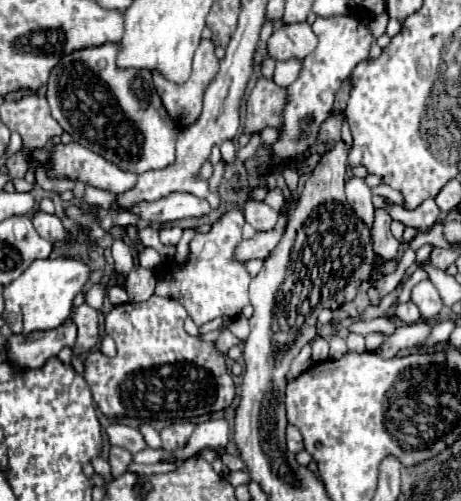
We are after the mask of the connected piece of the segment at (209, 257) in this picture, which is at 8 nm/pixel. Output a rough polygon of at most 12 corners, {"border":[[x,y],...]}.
{"border":[[227,211],[171,263],[155,293],[197,323],[235,317],[251,275],[237,261],[245,217]]}

